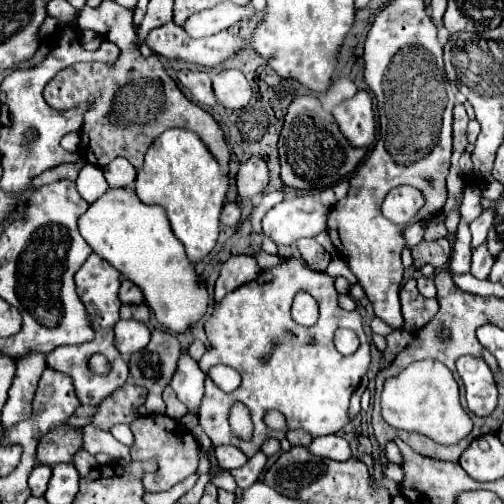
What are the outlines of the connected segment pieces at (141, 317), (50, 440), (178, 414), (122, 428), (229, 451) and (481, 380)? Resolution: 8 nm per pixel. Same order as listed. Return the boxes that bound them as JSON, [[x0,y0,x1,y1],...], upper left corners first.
[[120,303,150,323],[36,427,82,467],[164,387,186,421],[110,425,134,447],[214,445,248,471],[456,357,498,417]]

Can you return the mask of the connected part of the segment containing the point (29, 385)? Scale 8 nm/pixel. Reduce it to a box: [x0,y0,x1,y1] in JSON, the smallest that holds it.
[2,355,44,427]

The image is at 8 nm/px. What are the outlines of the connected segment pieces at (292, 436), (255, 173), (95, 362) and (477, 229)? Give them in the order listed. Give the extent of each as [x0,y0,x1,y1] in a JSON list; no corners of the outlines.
[[286,431,314,447],[236,157,268,199],[90,353,110,375],[470,209,494,249]]

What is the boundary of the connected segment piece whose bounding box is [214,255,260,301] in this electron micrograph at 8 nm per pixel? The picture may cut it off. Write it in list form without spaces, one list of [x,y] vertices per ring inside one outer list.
[[[236,255],[236,257],[228,259],[220,269],[220,277],[214,287],[214,299],[218,301],[226,293],[234,291],[236,287],[248,283],[250,279],[256,279],[258,273],[260,273],[260,267],[254,261],[254,257],[250,257],[250,255]]]

